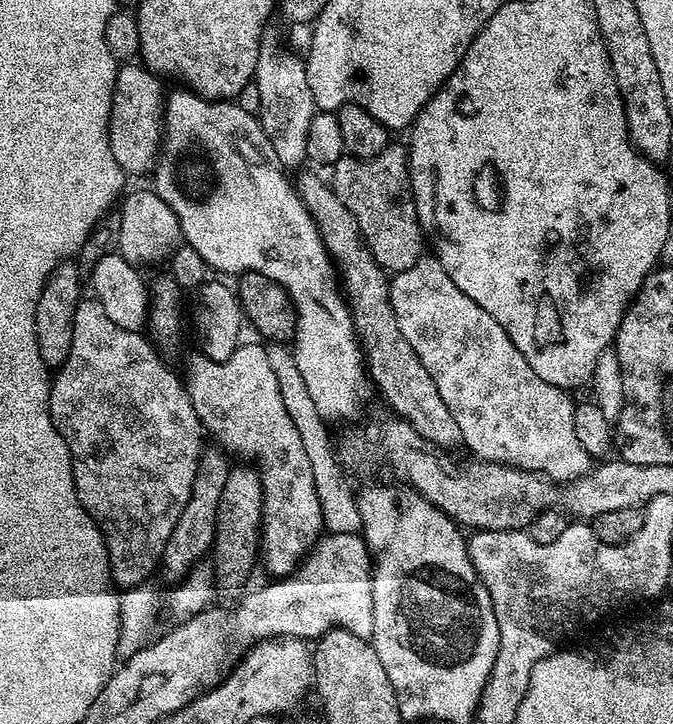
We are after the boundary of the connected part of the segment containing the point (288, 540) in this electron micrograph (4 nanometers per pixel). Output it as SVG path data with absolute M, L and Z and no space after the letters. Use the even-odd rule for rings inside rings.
M260 342L241 344L224 362L214 362L199 354L193 356L188 364L186 387L205 433L211 439L213 436L225 453L245 456L243 459L254 462L259 471L263 496L259 559L262 564L264 560L269 577L291 576L316 547L325 527L309 455L283 405L266 347Z

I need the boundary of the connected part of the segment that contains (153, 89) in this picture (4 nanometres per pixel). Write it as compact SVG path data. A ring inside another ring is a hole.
M143 63L128 64L119 69L114 82L112 109L108 119L108 141L114 162L129 177L151 173L156 167L164 139L164 101L166 88L159 84L157 73L149 72Z

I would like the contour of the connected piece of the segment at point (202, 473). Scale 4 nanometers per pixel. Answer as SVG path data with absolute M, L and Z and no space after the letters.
M216 446L205 447L200 455L198 473L195 474L194 486L191 488L190 501L182 510L182 515L175 523L174 530L163 548L161 556L160 572L173 582L183 579L195 564L197 558L206 555L214 545L215 522L217 520L218 503L226 484L230 462L227 455Z

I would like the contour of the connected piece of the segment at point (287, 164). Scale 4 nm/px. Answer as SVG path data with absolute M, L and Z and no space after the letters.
M265 34L262 37L254 89L256 88L256 96L260 99L258 119L264 127L266 138L270 138L270 146L274 146L274 154L278 154L280 167L291 170L296 167L299 169L301 167L299 164L308 160L306 134L318 109L314 103L314 94L310 94L305 61L301 57L299 60L290 49L283 46L283 42L272 34Z

